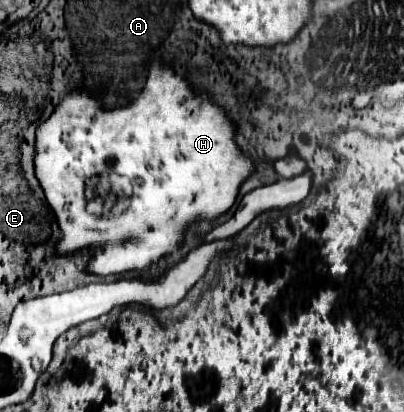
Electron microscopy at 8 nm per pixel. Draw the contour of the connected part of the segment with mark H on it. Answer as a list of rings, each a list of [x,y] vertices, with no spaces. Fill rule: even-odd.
[[[158,61],[152,63],[152,69],[150,69],[150,75],[148,75],[148,81],[146,81],[146,87],[144,87],[140,99],[136,99],[128,107],[122,107],[122,109],[116,109],[116,111],[102,111],[100,103],[94,97],[90,97],[88,93],[84,93],[84,91],[66,93],[64,101],[54,109],[50,119],[38,127],[36,159],[34,159],[34,163],[36,163],[36,177],[38,177],[42,189],[46,193],[46,199],[48,199],[50,207],[54,209],[54,213],[58,217],[58,225],[60,225],[60,231],[62,231],[62,239],[58,241],[58,251],[72,253],[72,251],[80,251],[80,249],[86,249],[86,247],[96,247],[96,257],[92,257],[92,261],[88,265],[88,271],[96,273],[96,275],[112,275],[112,273],[126,273],[126,271],[136,271],[136,269],[152,267],[162,255],[172,253],[178,247],[178,243],[182,239],[182,233],[184,233],[184,229],[186,229],[186,225],[190,221],[194,221],[198,217],[202,217],[202,219],[216,219],[218,215],[228,211],[234,205],[234,201],[236,201],[240,183],[252,173],[252,163],[236,147],[236,143],[234,143],[234,127],[226,119],[224,111],[220,107],[212,105],[210,99],[206,101],[206,99],[196,97],[186,81],[182,81],[180,77],[174,77],[174,73],[170,69],[166,69],[166,67],[162,67],[162,63],[158,63]],[[104,171],[114,171],[118,175],[130,175],[132,177],[134,193],[132,193],[128,209],[122,215],[116,215],[116,217],[98,217],[98,215],[88,215],[88,211],[86,211],[86,197],[84,197],[86,179],[88,179],[88,175],[98,175],[98,173],[104,173]]]

